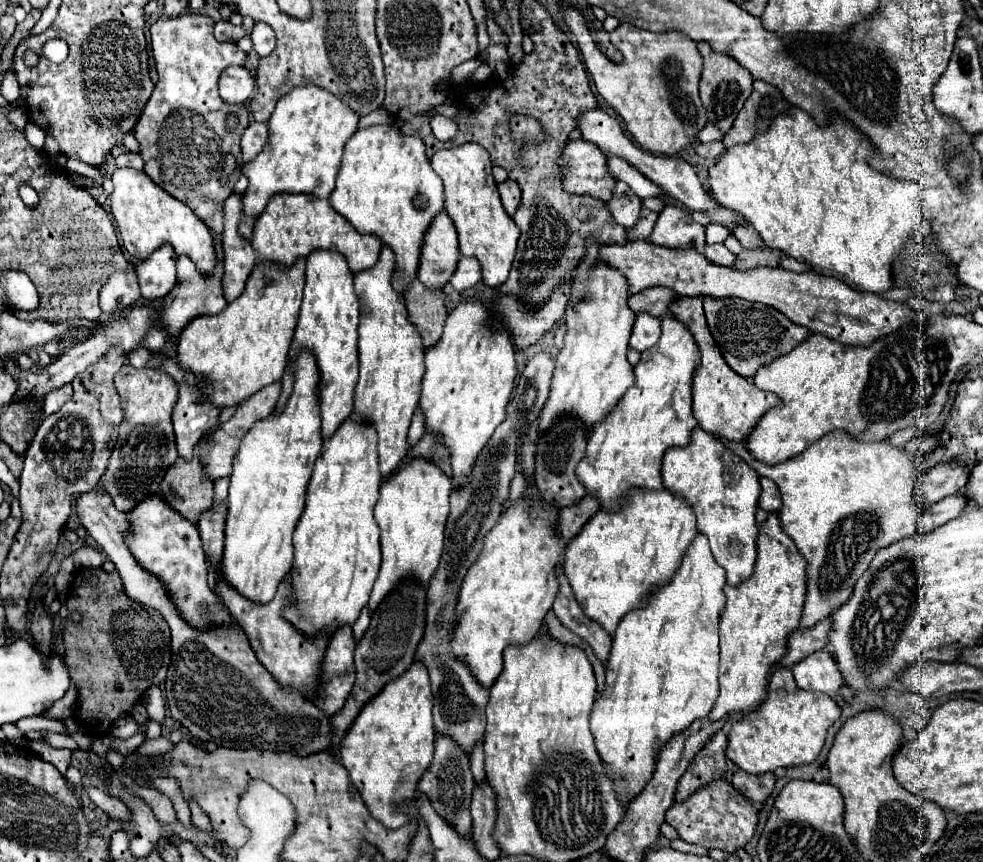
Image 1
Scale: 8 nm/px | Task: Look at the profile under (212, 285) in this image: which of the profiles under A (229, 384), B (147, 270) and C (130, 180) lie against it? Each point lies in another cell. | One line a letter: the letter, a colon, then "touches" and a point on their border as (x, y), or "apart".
A: touches (199, 316)
B: touches (176, 276)
C: touches (194, 261)

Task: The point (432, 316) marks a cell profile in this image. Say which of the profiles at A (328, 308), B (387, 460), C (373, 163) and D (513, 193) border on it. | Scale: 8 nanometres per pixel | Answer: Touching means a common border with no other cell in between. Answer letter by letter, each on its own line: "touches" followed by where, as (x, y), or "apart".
A: apart
B: touches (413, 322)
C: touches (407, 284)
D: apart

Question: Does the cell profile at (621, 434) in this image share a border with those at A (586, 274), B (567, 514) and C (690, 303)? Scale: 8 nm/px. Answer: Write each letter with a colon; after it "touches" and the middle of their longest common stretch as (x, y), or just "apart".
A: touches (618, 399)
B: touches (597, 497)
C: touches (698, 365)

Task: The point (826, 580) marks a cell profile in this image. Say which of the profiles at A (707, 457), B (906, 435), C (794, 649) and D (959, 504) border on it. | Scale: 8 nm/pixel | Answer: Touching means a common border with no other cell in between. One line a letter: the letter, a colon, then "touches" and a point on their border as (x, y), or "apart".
A: touches (755, 470)
B: touches (894, 443)
C: touches (815, 622)
D: touches (917, 520)

